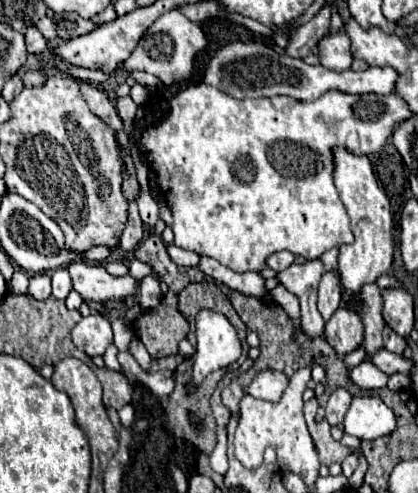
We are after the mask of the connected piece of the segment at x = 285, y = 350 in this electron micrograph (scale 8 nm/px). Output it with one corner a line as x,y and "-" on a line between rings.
226,291
226,297
230,299
230,303
234,305
236,313
240,315
240,319
246,323
246,327
250,331
254,331
262,341
260,341
260,347
262,347
262,353
260,357
256,359
256,363
252,365
252,369
242,375
244,381
232,381
224,391
222,391
222,401
224,405
232,411
232,415
238,417
240,413
240,399
246,395
244,393
244,385
248,385
256,373
260,371
266,371
266,369
272,369
272,371
282,371
286,377
290,377
294,371
298,371
300,367
314,367
314,365
322,365
326,369
326,391
324,395
320,397
320,409
326,407
326,401
328,397
332,395
332,391
336,387
346,387
348,383
348,373
350,369
346,367
344,359
336,355
336,351
326,343
324,335
320,337
314,337
310,339
304,329
294,329
292,325
292,319
286,315
286,311
276,305
276,303
264,303
262,299
256,299
256,297
246,297
246,295
240,295
238,291

